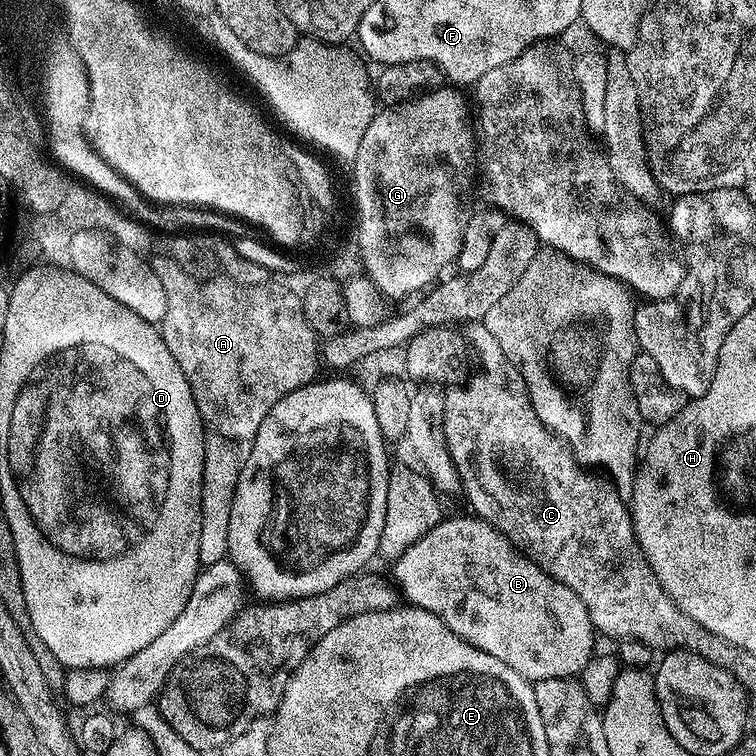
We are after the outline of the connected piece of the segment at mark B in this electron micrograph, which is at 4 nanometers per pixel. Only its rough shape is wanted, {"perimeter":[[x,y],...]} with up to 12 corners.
{"perimeter":[[475,514],[391,565],[411,607],[524,680],[579,677],[596,627]]}

